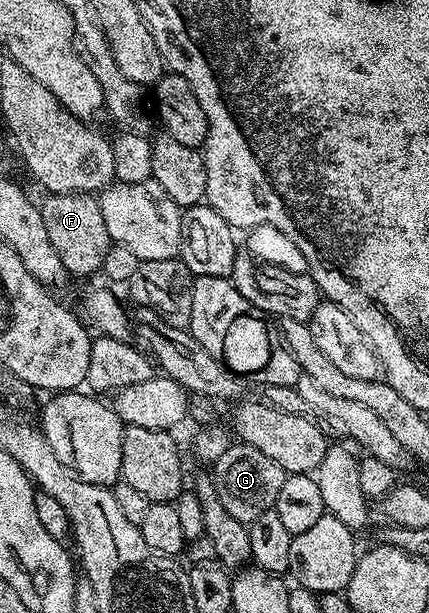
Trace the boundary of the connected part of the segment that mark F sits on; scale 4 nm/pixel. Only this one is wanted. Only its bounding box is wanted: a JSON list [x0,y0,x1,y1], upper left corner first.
[39,192,111,277]

